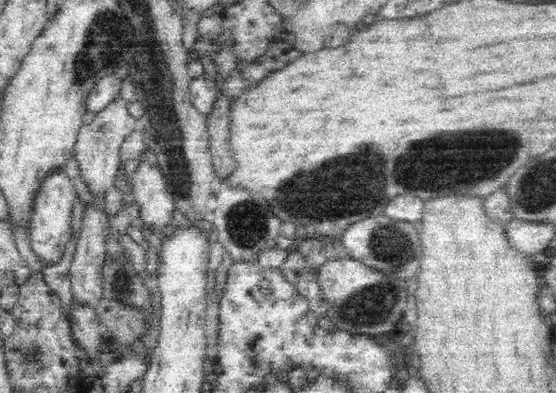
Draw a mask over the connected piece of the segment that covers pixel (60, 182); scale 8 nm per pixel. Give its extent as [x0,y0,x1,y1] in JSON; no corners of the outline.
[30,173,76,264]

